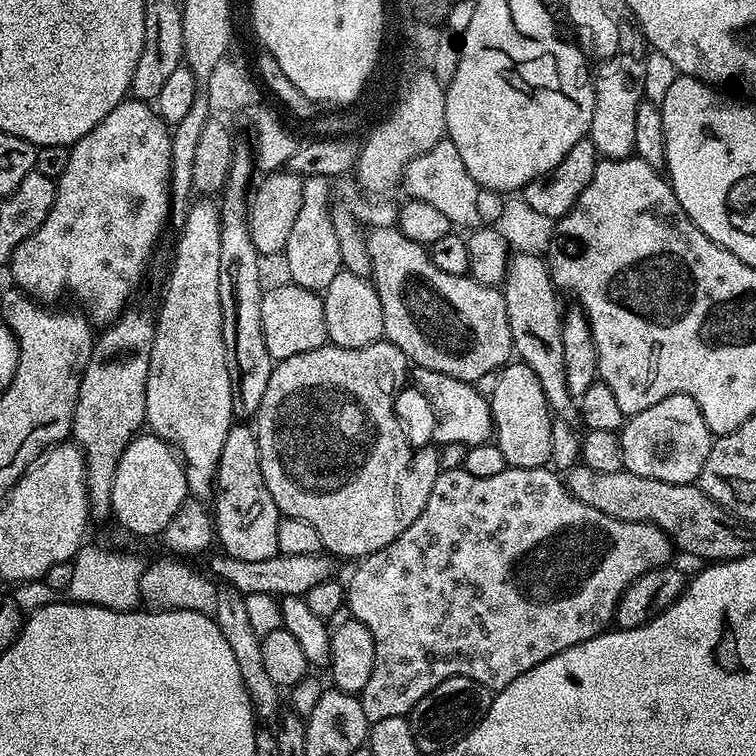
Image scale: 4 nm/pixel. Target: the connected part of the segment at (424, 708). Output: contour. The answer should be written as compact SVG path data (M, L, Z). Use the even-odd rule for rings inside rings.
M461 676L446 678L441 684L434 686L434 690L430 690L430 694L416 703L407 715L410 730L414 730L414 742L418 750L422 754L439 754L454 746L454 742L466 738L466 734L470 734L470 730L474 730L474 726L482 722L492 698L493 693L489 689Z

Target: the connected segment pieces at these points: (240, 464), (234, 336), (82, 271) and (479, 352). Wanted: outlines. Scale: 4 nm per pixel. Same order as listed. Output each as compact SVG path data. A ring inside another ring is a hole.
M244 422L233 423L230 434L226 434L226 446L222 446L222 458L216 471L216 486L210 500L210 511L214 517L214 536L221 544L223 555L233 556L242 562L263 562L278 555L278 526L282 519L270 490L266 490L266 478L262 478L262 466L258 454L256 429Z
M237 147L232 153L230 174L226 174L226 186L219 201L222 254L218 254L218 298L222 302L222 338L226 342L226 362L230 370L232 415L236 418L255 417L258 406L262 406L262 394L266 394L274 367L270 350L266 350L266 338L262 338L265 289L265 285L260 284L262 257L248 233L248 183L252 180L252 172L252 152L247 147Z
M126 98L118 106L114 106L114 110L110 110L110 114L106 114L106 118L102 118L102 122L98 122L98 126L94 126L94 130L90 130L90 134L83 136L77 144L71 145L65 170L56 180L54 206L50 214L46 216L46 222L14 250L10 261L11 283L21 292L28 293L33 300L41 301L48 306L55 305L55 300L62 299L64 295L73 296L81 304L77 305L83 309L88 319L96 326L107 326L119 318L120 313L129 307L130 301L128 299L139 290L140 283L143 282L144 275L148 272L148 263L151 262L152 255L156 252L156 243L159 242L164 227L170 224L170 209L172 207L171 140L172 133L169 125L164 123L164 119L160 117L160 113L151 103L135 98Z
M399 227L371 229L366 239L372 263L371 279L378 290L378 298L382 298L385 337L398 346L415 367L475 382L482 374L497 371L513 359L510 322L506 318L504 294L499 287L480 284L469 275L446 274L446 270L438 270L429 249L418 242L410 242Z

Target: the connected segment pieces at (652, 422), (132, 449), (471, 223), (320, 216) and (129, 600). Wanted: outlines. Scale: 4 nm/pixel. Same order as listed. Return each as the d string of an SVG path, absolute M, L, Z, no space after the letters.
M670 394L662 402L654 402L654 406L646 406L646 410L627 417L618 435L627 471L675 484L699 481L714 439L698 402L686 394Z
M151 434L135 436L126 450L122 450L122 458L118 458L118 466L114 470L114 520L136 536L159 537L187 499L189 494L184 465L172 445Z
M447 138L439 140L430 150L426 150L418 158L414 158L404 171L402 188L414 200L427 202L435 206L441 214L446 214L457 229L472 230L481 223L477 211L477 197L481 190L479 184L470 178L470 170L462 163L462 154L458 154L458 146Z
M309 176L305 179L302 186L302 210L298 210L298 218L294 218L294 227L290 229L290 238L286 238L282 253L282 260L288 263L287 279L310 292L323 293L324 288L330 286L334 274L342 270L340 243L328 200L328 184L330 180L326 176Z
M85 543L72 560L74 575L70 578L67 599L74 604L93 604L115 612L134 612L141 607L139 579L145 570L145 561L128 552L115 552L112 548L95 548Z

